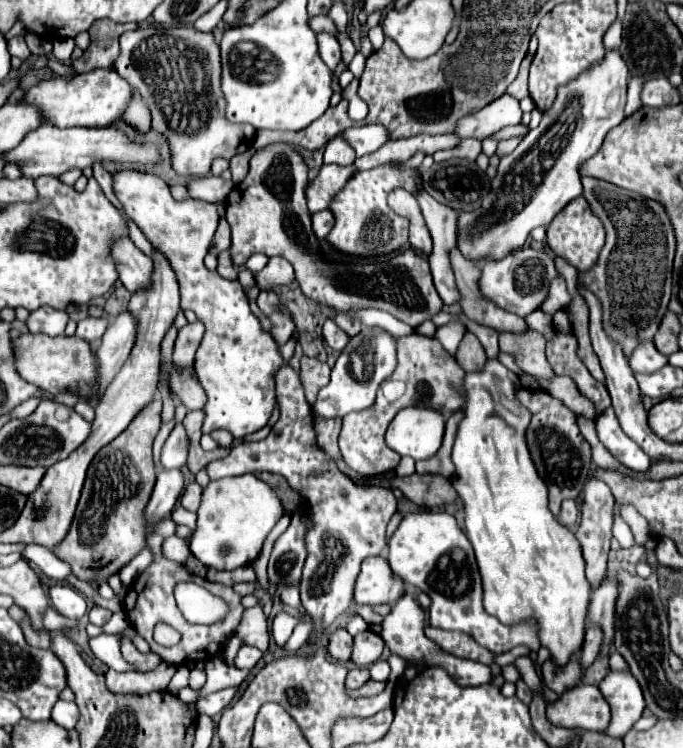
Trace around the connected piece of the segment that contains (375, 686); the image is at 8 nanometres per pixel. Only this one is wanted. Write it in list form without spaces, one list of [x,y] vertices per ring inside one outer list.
[[[367,681],[363,687],[355,689],[355,691],[349,691],[349,697],[371,697],[371,695],[377,695],[385,689],[385,683],[377,683],[377,681]]]

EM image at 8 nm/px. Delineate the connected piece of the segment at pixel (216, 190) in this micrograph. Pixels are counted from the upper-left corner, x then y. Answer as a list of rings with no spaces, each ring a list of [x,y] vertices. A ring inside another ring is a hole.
[[[203,177],[203,179],[193,179],[189,185],[189,197],[195,197],[195,199],[205,199],[209,203],[217,203],[217,201],[223,201],[227,199],[229,191],[233,189],[233,181],[225,181],[221,177]]]

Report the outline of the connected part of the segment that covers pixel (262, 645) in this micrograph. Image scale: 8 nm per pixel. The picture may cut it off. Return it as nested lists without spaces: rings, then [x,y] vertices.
[[[259,605],[245,609],[239,631],[235,633],[243,639],[243,643],[257,645],[257,649],[265,653],[269,647],[269,631],[267,631],[267,619],[263,615],[263,609]]]

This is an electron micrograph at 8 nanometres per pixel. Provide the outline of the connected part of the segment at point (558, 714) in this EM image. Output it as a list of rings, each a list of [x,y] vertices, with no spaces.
[[[577,685],[547,707],[547,719],[557,727],[605,731],[611,723],[611,707],[595,685]]]

